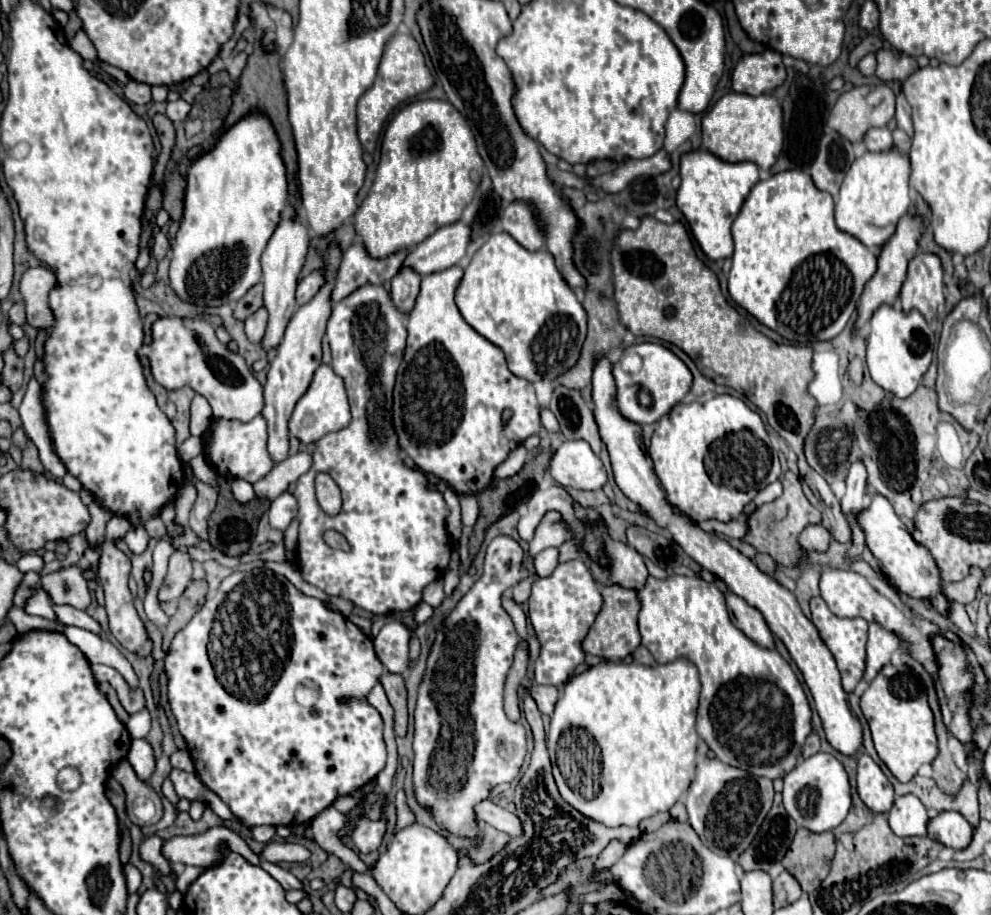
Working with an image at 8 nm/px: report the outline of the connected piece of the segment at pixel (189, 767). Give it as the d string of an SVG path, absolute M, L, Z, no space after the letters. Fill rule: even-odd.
M177 750L173 756L171 756L171 766L173 768L179 768L179 770L185 770L185 772L193 772L193 760L189 756L187 750Z

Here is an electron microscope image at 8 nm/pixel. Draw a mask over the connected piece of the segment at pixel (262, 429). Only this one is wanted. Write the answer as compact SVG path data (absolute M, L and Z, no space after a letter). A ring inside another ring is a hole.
M257 416L247 424L237 422L237 420L215 420L211 424L207 456L219 474L243 478L243 480L255 484L257 480L267 476L275 466L275 462L269 458L269 452L267 452L267 422L265 422L265 418Z

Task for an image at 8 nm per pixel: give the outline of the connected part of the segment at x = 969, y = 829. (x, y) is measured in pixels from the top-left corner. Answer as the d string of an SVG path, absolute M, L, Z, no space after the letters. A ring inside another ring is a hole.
M941 812L937 818L929 820L929 838L953 850L963 850L973 840L973 826L961 818L957 812Z

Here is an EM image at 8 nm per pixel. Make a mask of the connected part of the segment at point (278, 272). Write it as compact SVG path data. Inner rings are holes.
M285 212L277 230L273 232L265 252L261 254L261 266L263 266L263 306L269 312L269 322L267 322L267 330L263 336L263 350L269 352L273 348L279 346L285 328L291 320L291 316L295 314L297 306L295 306L295 288L297 288L297 280L299 280L299 272L305 264L305 254L309 248L309 236L305 226L291 216L291 212Z

